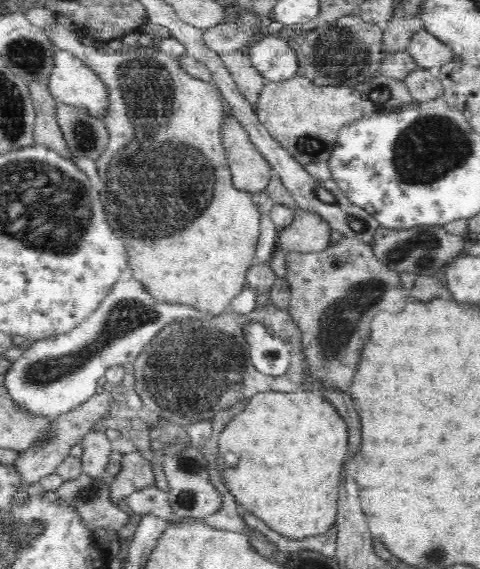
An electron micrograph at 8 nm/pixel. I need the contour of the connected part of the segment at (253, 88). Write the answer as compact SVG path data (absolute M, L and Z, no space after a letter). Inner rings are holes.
M245 49L224 52L219 56L236 82L240 93L250 104L255 105L267 79L252 65Z

